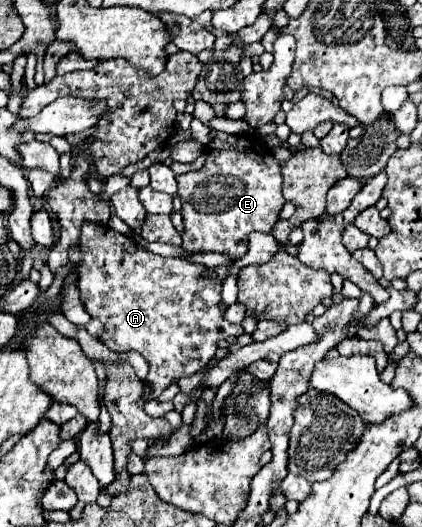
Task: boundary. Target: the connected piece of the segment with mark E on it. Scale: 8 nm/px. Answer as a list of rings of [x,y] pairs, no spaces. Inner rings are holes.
[[[215,132],[209,144],[203,168],[175,176],[177,194],[181,198],[181,214],[185,222],[183,250],[189,252],[223,252],[231,258],[247,254],[249,234],[269,234],[279,220],[279,210],[285,204],[281,194],[281,174],[277,158],[257,136],[233,136]]]

